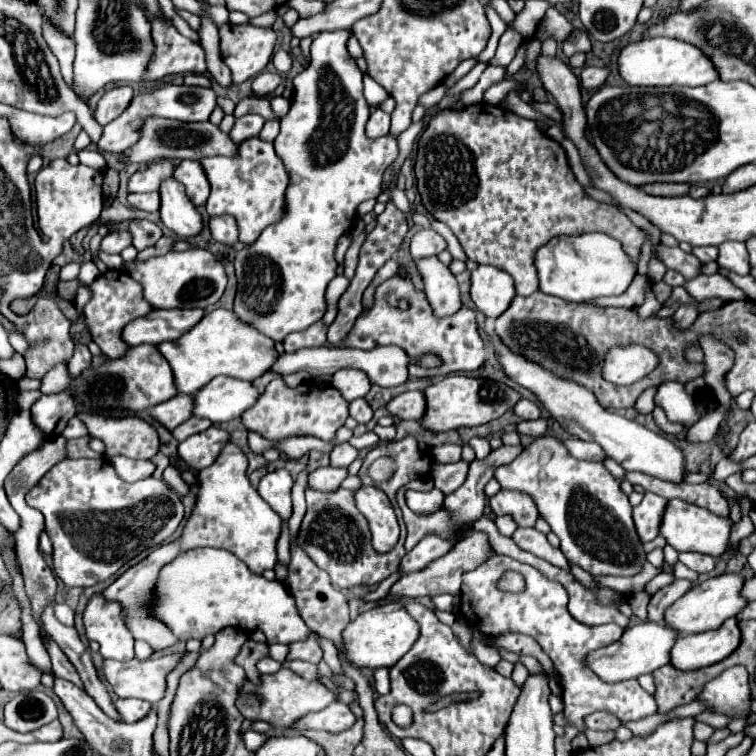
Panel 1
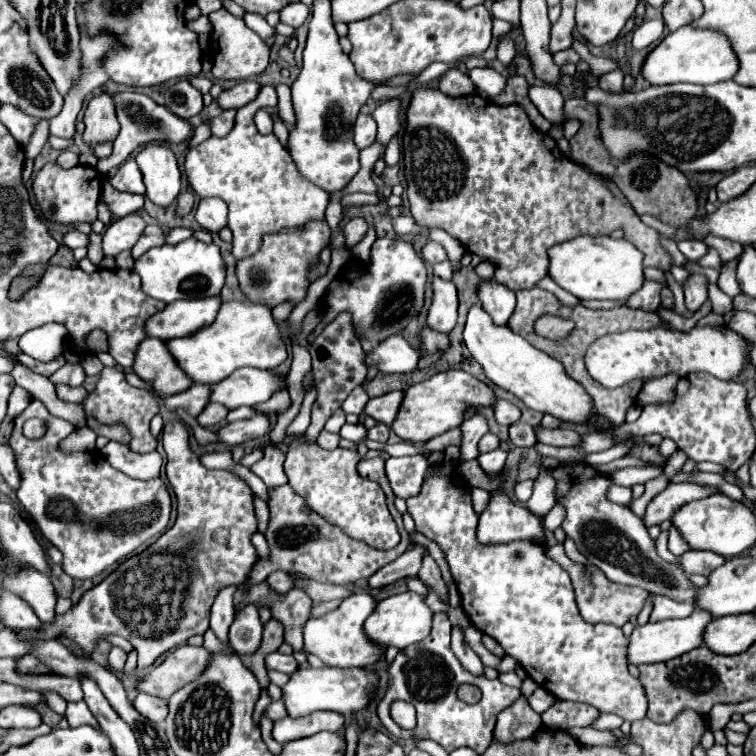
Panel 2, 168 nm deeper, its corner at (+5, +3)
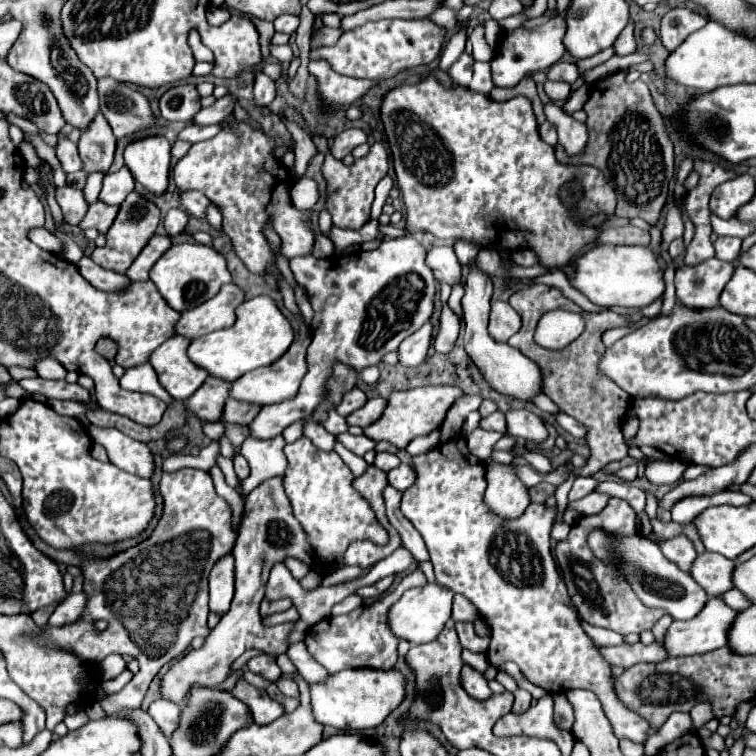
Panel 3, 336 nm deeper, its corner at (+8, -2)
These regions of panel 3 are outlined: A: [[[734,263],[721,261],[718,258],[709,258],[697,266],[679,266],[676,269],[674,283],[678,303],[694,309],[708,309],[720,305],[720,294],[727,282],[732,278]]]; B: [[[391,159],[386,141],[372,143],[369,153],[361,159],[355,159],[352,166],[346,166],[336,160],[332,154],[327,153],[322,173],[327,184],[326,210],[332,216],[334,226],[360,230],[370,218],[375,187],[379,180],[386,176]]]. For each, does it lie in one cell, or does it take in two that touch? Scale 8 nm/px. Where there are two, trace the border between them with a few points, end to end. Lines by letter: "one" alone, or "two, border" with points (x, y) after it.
A: one
B: one

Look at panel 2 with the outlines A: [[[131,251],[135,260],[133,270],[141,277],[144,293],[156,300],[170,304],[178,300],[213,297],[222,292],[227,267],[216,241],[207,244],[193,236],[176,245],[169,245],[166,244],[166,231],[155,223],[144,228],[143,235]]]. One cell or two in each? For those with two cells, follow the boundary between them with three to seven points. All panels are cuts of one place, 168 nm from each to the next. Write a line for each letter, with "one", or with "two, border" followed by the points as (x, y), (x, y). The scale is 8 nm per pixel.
A: two, border (165, 244), (153, 246), (135, 260)

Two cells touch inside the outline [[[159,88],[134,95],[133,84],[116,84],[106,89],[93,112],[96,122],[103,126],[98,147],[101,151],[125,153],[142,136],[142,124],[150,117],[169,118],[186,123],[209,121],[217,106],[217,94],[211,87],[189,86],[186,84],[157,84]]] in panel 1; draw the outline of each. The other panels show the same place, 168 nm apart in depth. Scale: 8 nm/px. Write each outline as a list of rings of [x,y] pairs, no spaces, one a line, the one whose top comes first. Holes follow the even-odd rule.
[[[116,84],[106,89],[93,112],[96,122],[105,127],[125,111],[134,98],[133,84]]]
[[[157,84],[159,88],[145,92],[144,89],[132,98],[129,107],[116,120],[103,127],[98,147],[101,151],[125,153],[142,136],[142,124],[150,117],[169,118],[186,123],[209,121],[209,116],[217,106],[217,94],[211,87],[189,86],[186,84]]]

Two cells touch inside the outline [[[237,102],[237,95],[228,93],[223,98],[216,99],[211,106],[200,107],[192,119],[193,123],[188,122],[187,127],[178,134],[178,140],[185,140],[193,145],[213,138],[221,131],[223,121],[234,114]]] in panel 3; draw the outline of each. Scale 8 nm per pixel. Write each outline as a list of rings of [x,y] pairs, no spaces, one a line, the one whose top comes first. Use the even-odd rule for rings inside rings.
[[[228,93],[223,98],[216,99],[214,104],[209,107],[200,107],[199,112],[195,114],[192,122],[198,126],[210,126],[214,124],[222,125],[223,121],[233,115],[235,104],[238,102],[236,94]]]
[[[189,122],[187,124],[187,127],[178,134],[178,140],[185,140],[192,145],[196,142],[202,142],[213,138],[222,129],[222,125],[220,124],[210,126],[198,126]]]

